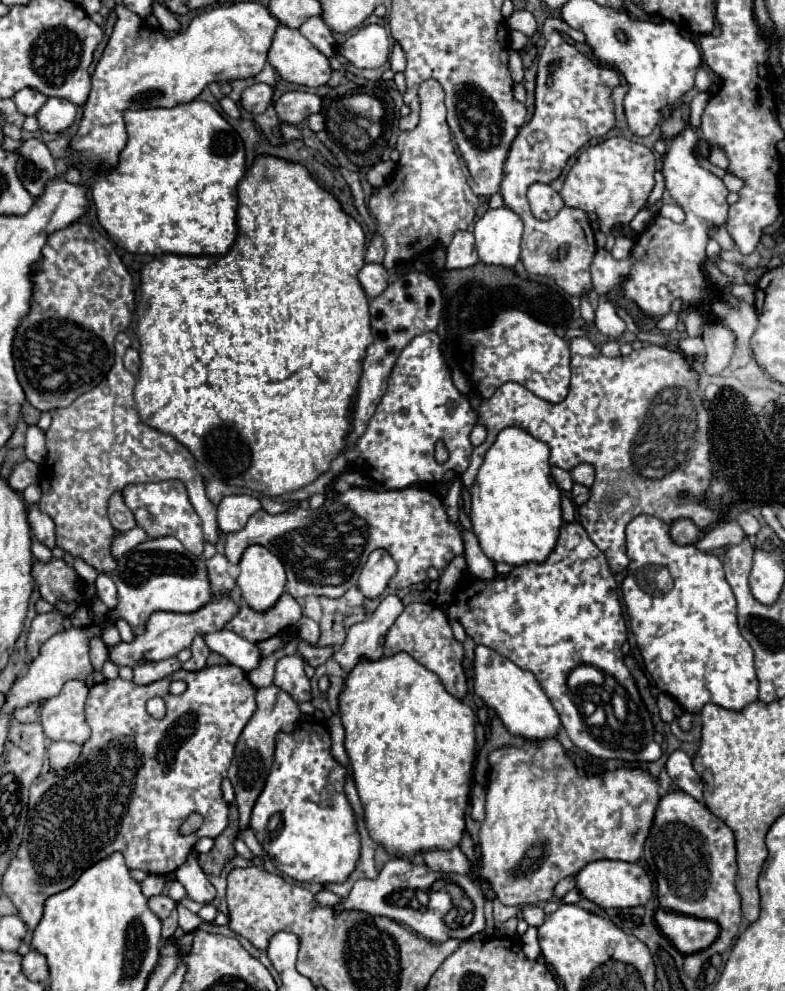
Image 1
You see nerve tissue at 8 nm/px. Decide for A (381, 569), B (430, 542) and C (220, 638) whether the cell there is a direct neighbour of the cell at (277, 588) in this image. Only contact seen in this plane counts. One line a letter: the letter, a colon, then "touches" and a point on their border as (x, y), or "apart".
A: apart
B: touches (273, 554)
C: apart

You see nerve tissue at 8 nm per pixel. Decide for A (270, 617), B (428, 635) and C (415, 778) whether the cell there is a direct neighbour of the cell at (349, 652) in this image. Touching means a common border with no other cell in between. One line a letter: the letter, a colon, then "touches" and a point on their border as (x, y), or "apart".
A: apart
B: touches (388, 630)
C: touches (360, 660)

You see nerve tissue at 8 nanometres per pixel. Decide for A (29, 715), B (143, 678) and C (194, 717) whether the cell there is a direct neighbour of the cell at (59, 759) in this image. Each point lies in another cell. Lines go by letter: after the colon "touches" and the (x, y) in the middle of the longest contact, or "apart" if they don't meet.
A: apart
B: apart
C: touches (71, 765)

